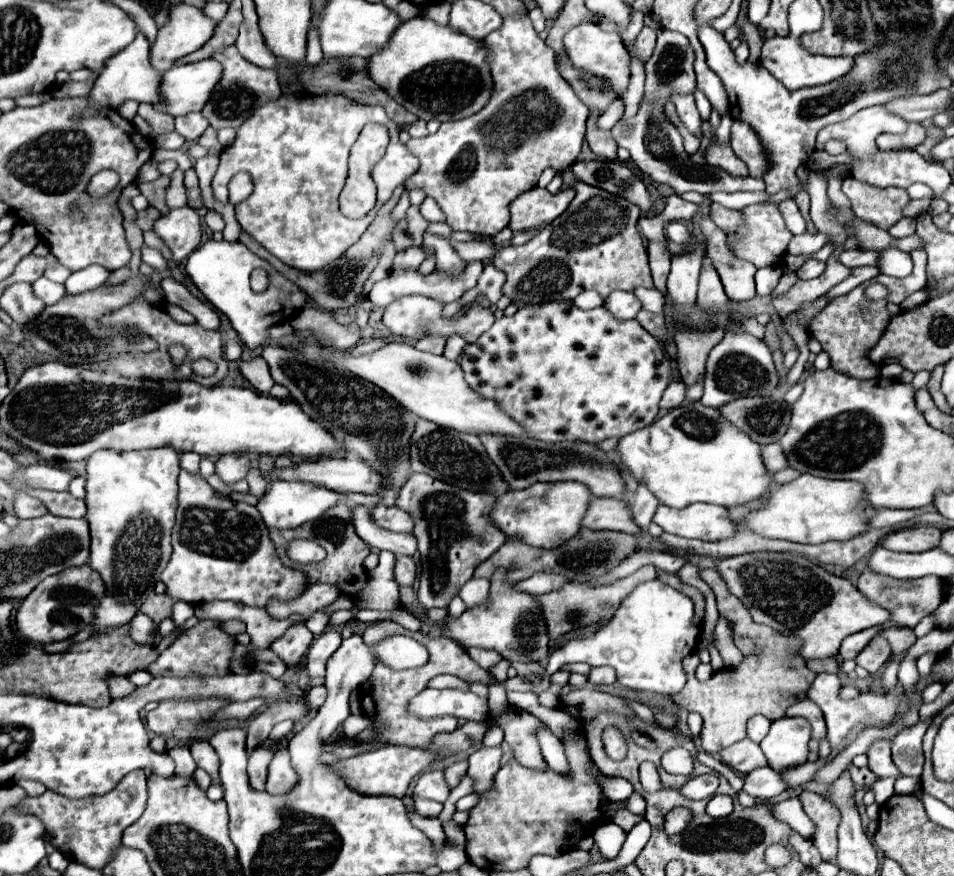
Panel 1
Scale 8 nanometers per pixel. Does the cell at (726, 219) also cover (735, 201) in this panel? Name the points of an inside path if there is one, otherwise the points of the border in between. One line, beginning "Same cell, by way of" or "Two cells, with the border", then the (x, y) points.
Two cells, with the border (713, 203), (717, 202), (722, 204), (722, 206), (729, 208), (730, 210), (741, 211)

